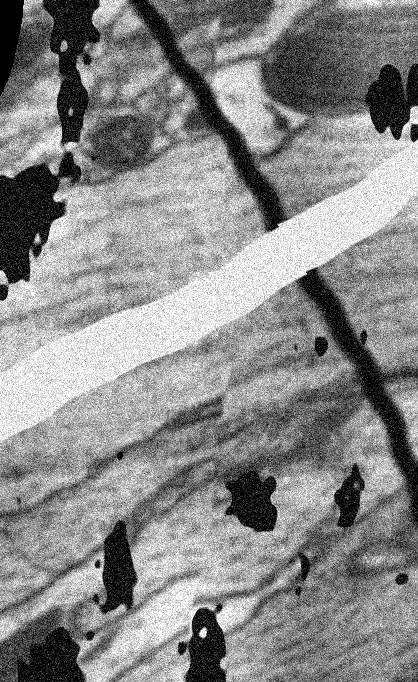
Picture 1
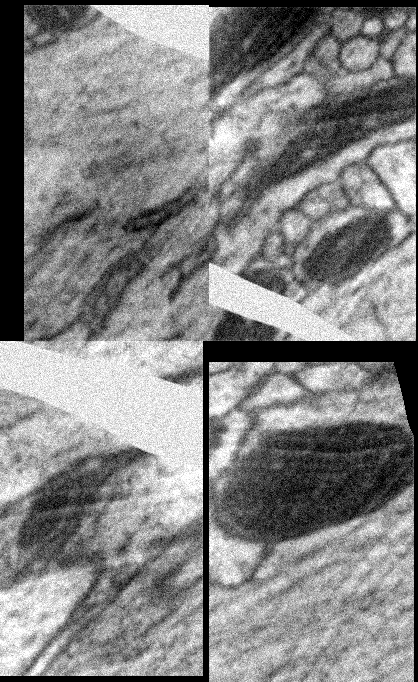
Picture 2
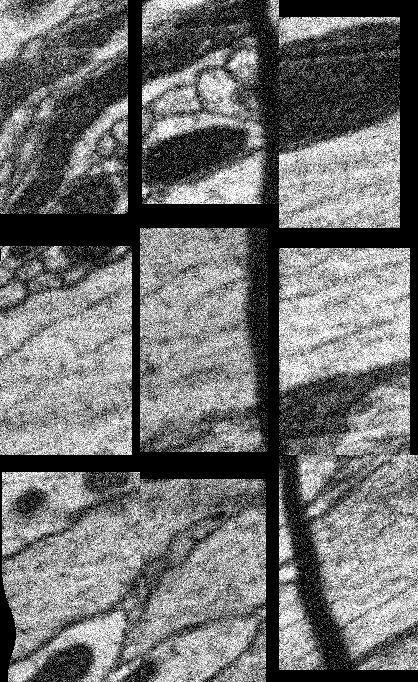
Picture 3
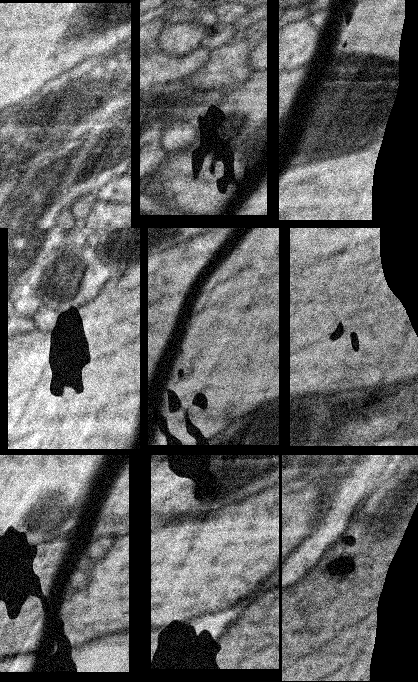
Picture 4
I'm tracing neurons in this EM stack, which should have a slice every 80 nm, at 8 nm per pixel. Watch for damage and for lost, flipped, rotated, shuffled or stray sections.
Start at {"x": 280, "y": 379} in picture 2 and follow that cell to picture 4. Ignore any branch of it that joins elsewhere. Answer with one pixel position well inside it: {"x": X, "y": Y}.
{"x": 295, "y": 45}

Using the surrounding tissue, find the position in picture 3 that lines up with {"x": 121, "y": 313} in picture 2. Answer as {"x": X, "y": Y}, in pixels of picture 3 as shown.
{"x": 143, "y": 602}

